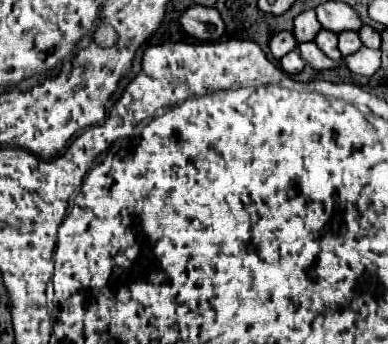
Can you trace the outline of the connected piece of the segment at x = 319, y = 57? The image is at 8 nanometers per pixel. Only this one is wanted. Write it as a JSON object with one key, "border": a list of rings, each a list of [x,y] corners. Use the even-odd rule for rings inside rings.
{"border":[[[314,41],[300,43],[300,45],[298,45],[298,49],[300,49],[302,59],[304,59],[308,65],[312,65],[316,71],[332,69],[332,67],[340,67],[340,65],[344,65],[344,61],[342,61],[342,59],[340,59],[340,61],[332,61],[330,57],[326,57],[326,55],[318,49],[318,45],[316,45]]]}

